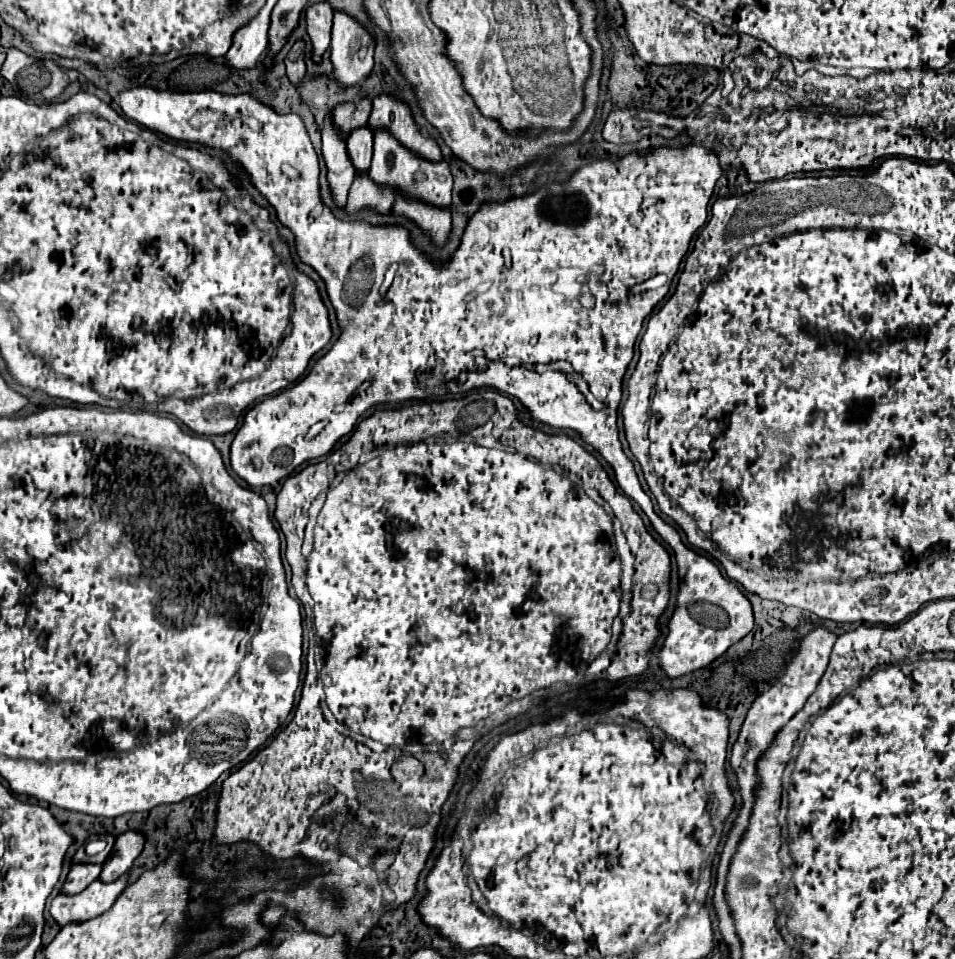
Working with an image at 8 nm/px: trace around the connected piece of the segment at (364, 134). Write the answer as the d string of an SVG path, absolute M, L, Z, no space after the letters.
M365 128L353 130L353 134L349 134L347 138L347 154L355 170L359 174L365 174L369 170L373 154L373 134L369 134L369 130Z

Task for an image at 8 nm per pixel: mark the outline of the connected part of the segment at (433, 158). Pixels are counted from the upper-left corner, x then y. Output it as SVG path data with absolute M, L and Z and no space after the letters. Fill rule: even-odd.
M379 96L377 100L373 100L373 110L367 124L373 134L379 128L385 128L397 142L401 142L401 146L405 146L419 158L427 162L441 162L439 146L435 144L435 140L421 136L417 124L413 124L411 110L405 102L393 100L389 96Z

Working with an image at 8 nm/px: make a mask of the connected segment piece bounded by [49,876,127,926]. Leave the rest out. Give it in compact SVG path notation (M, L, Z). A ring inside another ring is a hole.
M121 876L117 882L111 882L111 884L101 884L101 880L95 880L81 894L75 894L75 896L59 894L53 898L49 914L59 926L97 918L113 906L117 896L125 888L125 880L127 876Z

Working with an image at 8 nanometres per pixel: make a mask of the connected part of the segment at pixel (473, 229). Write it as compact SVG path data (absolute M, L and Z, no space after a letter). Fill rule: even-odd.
M137 86L133 90L121 92L119 106L129 120L139 122L141 126L157 134L229 152L233 162L249 174L249 182L275 208L279 222L293 232L297 256L325 280L325 290L335 308L341 334L331 350L313 364L311 372L301 382L271 398L265 398L245 412L243 424L239 426L229 450L231 468L241 480L245 480L251 488L261 488L287 478L307 460L329 454L337 440L349 434L357 418L371 406L403 404L411 398L427 400L449 392L461 394L475 390L473 384L477 384L477 388L491 386L503 394L517 398L525 406L531 420L553 428L569 428L577 432L585 444L593 446L615 470L615 480L619 482L621 490L641 506L653 530L671 546L677 562L677 572L683 582L679 584L675 612L667 622L669 632L659 652L659 668L669 678L677 678L709 666L715 658L727 652L729 646L751 632L753 610L747 596L737 588L737 584L727 580L707 556L689 550L681 542L679 532L669 526L659 514L655 514L651 498L643 492L633 464L623 452L617 432L617 408L623 394L621 386L627 366L633 358L635 340L641 332L645 316L667 294L670 283L647 292L631 290L635 284L641 284L659 272L667 275L669 280L677 274L681 258L689 250L693 234L707 220L707 202L713 194L715 182L723 174L723 166L715 154L711 154L701 144L693 144L687 148L659 148L647 156L629 154L619 160L601 160L593 162L591 166L583 166L567 184L551 184L549 188L541 188L527 198L513 198L503 204L487 202L469 220L461 246L457 248L453 258L447 264L437 264L411 244L409 232L405 228L379 228L363 222L341 222L331 214L327 206L323 206L319 196L317 154L297 114L281 116L249 94L223 96L211 90L163 92L147 86ZM203 110L211 110L213 114L203 118ZM573 220L581 230L573 230ZM391 262L397 262L399 268L393 284L389 286L385 296L381 296L379 286ZM583 292L591 292L595 296L595 304L591 308L583 308L579 304L577 298ZM473 350L483 352L485 372L469 372L465 382L457 384L455 378L459 376L459 372L463 368L473 370L475 366L475 358L471 356ZM555 360L569 360L573 364L573 370L583 374L593 396L603 402L601 410L593 410L593 406L589 406L577 386L537 384L535 370L527 370L523 366L523 362L537 364ZM427 370L433 370L436 378L446 382L425 392L417 380L419 374ZM339 406L343 406L343 410L335 412ZM695 600L721 606L729 616L727 630L711 630L693 620L687 606Z

